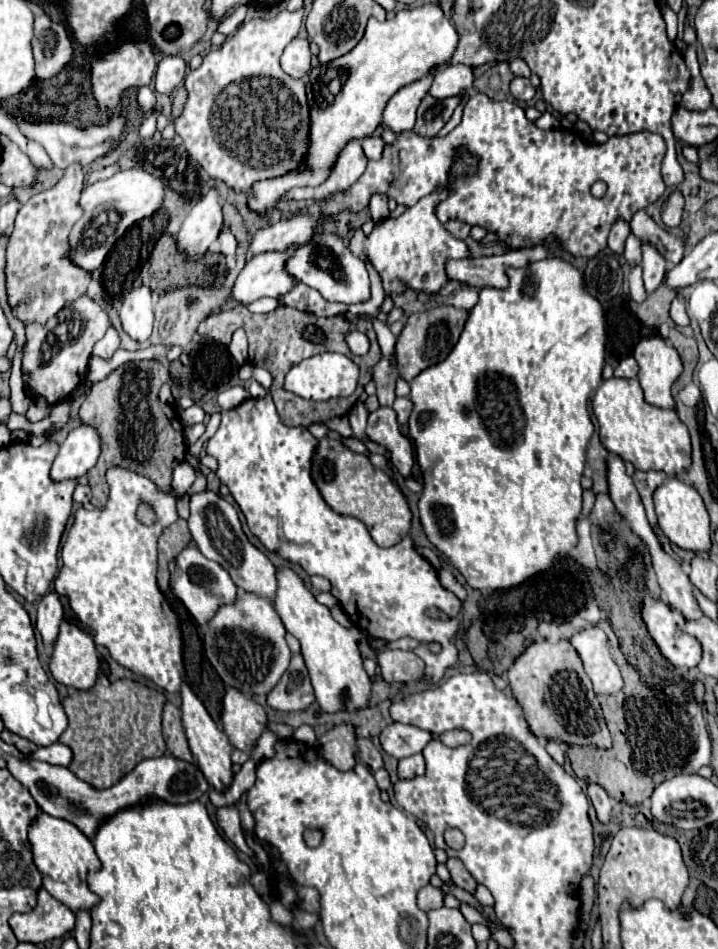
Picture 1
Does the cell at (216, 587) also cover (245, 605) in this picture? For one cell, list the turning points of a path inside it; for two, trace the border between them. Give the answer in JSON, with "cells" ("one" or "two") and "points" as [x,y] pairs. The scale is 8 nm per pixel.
{"cells":"two","points":[[202,629],[216,616],[217,609],[225,605],[232,605],[233,601],[237,600],[238,590]]}

